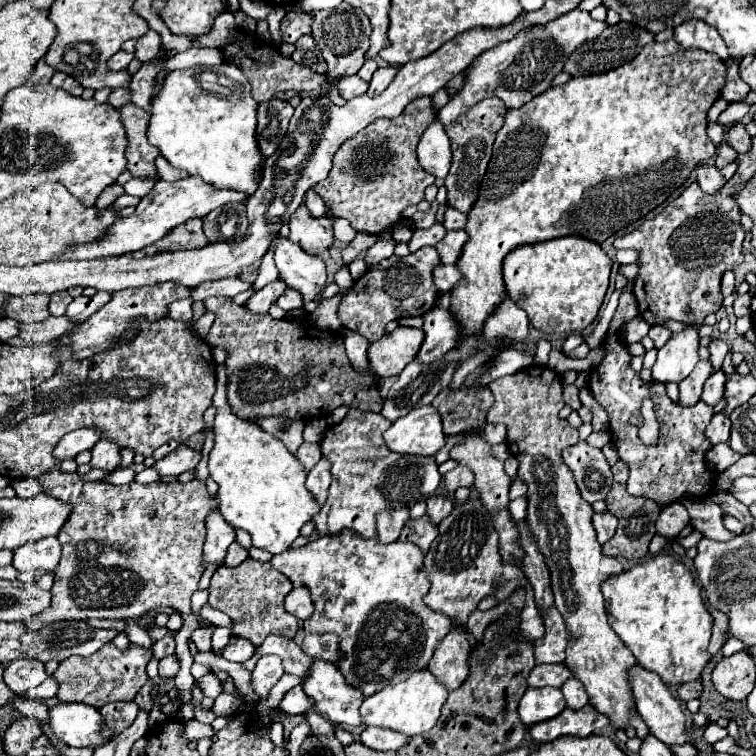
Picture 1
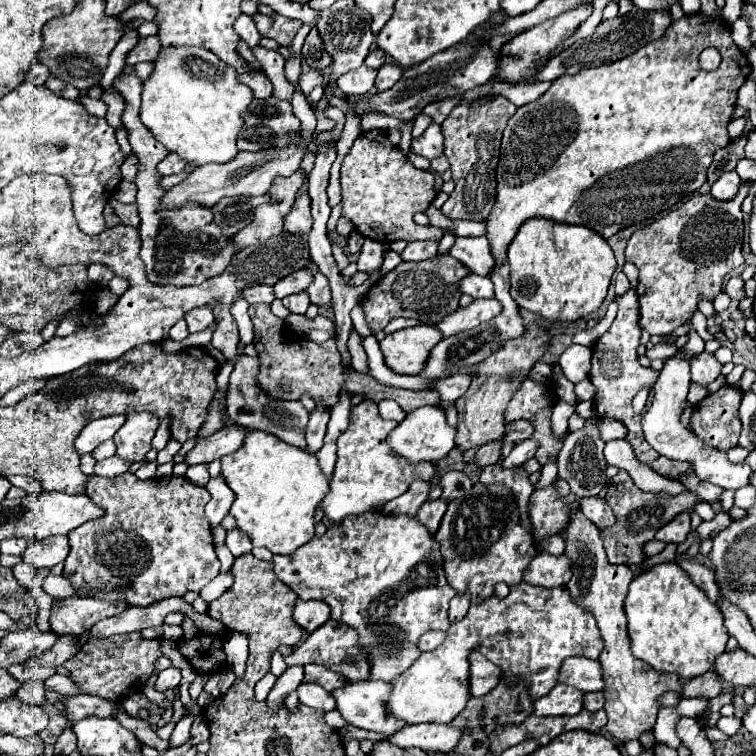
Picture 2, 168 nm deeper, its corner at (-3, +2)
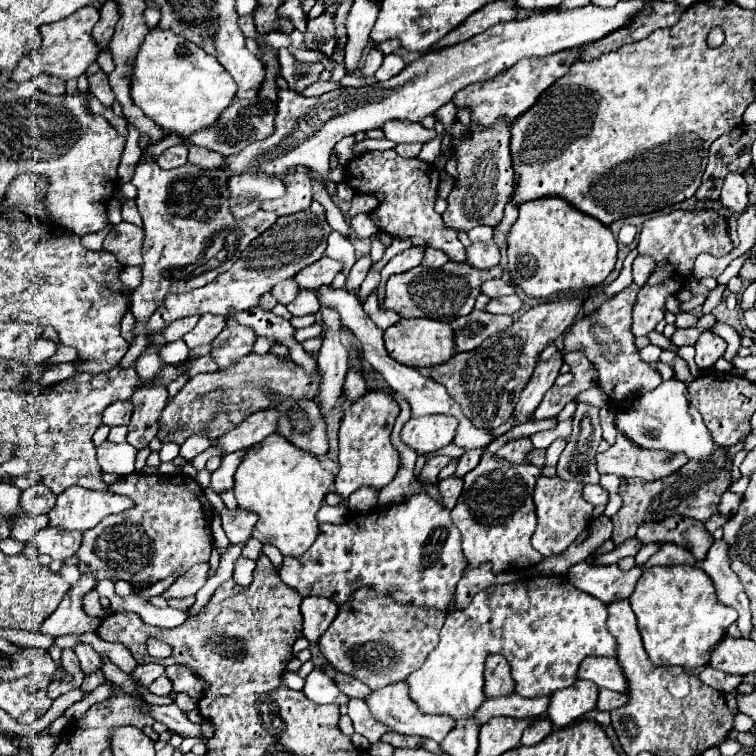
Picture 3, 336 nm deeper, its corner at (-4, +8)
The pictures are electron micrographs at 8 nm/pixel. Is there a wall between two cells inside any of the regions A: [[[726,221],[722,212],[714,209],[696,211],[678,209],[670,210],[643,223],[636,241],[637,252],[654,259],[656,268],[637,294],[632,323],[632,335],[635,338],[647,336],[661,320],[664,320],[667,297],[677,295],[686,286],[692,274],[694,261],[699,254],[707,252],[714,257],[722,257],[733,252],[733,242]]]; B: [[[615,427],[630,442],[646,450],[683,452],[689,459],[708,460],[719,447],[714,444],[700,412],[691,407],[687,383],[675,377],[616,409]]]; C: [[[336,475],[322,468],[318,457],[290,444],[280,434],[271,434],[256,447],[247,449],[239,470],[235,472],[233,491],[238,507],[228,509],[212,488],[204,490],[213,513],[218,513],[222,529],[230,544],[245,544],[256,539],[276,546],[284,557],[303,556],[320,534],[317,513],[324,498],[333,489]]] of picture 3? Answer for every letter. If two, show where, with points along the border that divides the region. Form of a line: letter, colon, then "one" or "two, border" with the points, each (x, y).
A: one
B: one
C: two, border (238, 507), (251, 510), (258, 516), (257, 522), (251, 531), (251, 538)

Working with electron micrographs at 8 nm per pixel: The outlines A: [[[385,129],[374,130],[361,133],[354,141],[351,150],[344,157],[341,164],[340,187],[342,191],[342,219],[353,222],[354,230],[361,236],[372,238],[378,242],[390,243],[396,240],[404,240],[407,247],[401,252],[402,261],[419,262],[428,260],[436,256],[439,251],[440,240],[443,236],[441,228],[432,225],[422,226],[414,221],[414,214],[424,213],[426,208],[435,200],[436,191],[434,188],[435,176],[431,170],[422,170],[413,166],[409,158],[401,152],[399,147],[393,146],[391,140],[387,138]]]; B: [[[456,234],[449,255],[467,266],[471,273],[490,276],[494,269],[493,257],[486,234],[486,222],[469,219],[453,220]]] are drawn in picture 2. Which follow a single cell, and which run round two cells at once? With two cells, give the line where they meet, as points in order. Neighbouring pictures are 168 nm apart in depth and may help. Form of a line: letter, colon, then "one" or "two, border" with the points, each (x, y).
A: two, border (439, 241), (436, 239), (414, 239), (408, 242)
B: two, border (483, 235), (469, 236), (456, 236)

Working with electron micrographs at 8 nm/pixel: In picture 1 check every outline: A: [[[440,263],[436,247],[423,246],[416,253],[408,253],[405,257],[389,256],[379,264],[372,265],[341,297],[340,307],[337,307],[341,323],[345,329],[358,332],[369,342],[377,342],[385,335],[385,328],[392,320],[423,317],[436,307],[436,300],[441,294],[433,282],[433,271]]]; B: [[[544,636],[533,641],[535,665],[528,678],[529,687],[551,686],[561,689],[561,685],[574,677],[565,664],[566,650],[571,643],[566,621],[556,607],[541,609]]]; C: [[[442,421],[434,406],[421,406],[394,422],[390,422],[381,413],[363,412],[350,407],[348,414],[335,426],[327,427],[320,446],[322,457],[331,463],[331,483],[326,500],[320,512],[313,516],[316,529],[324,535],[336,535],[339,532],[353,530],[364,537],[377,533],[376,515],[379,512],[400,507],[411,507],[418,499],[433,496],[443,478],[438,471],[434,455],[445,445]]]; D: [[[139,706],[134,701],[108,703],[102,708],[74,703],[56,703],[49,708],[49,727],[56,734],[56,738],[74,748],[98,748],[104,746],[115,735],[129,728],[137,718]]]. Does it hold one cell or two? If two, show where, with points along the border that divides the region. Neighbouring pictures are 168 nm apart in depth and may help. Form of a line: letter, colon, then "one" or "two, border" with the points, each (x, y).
A: one
B: two, border (564, 663), (546, 662), (535, 665)
C: two, border (392, 422), (382, 435), (384, 443), (392, 451), (400, 454), (433, 457)
D: two, border (99, 709), (101, 718), (114, 735)

